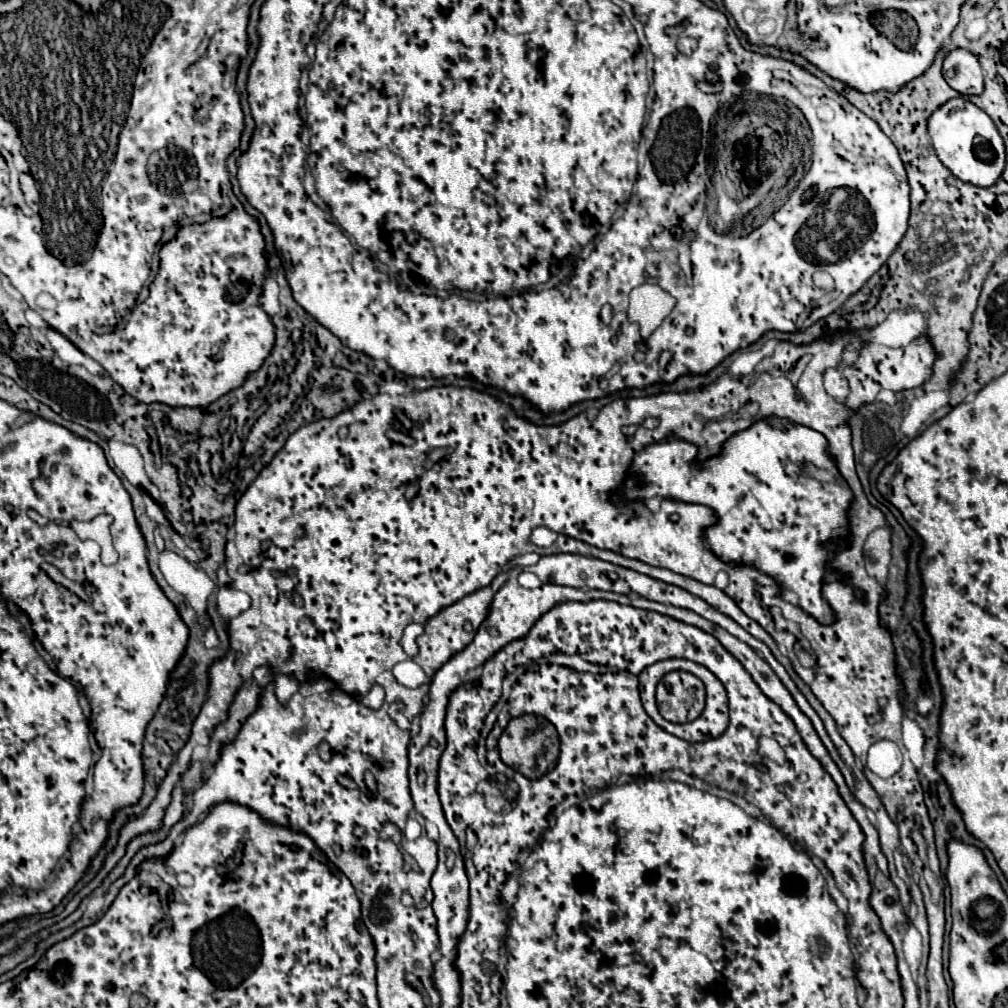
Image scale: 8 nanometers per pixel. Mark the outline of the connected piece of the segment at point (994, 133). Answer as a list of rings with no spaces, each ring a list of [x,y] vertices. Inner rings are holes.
[[[965,96],[951,98],[945,104],[941,104],[927,120],[927,130],[933,140],[933,148],[939,156],[939,160],[963,182],[987,188],[995,184],[1005,170],[1005,144],[1003,138],[993,124],[993,120],[977,108],[973,102],[969,102]],[[981,134],[985,138],[983,144],[975,146],[973,138]]]

